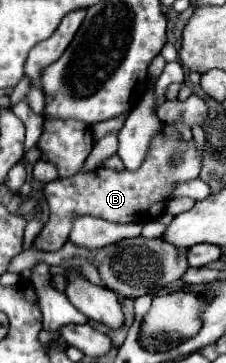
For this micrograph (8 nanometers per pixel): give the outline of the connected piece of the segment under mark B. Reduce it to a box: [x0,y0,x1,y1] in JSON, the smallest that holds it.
[34,134,200,250]

